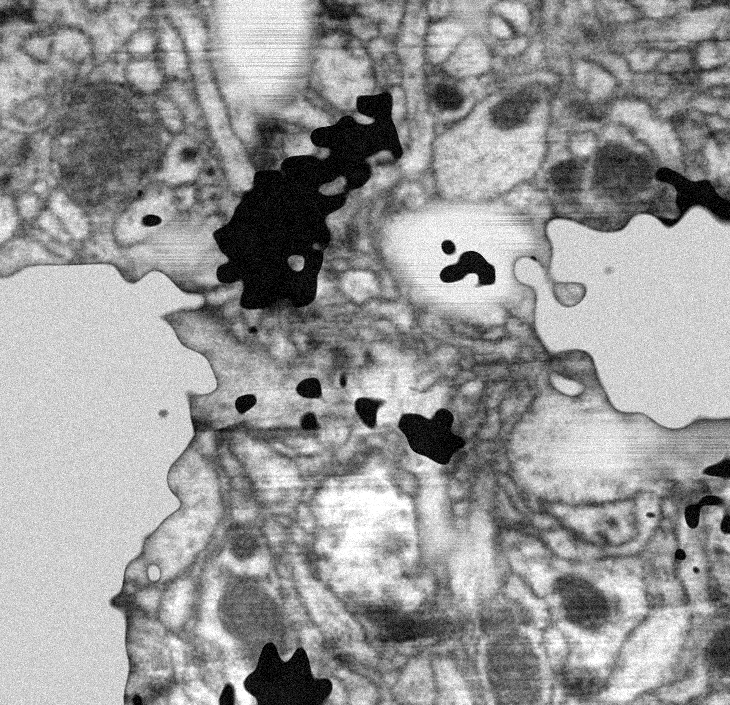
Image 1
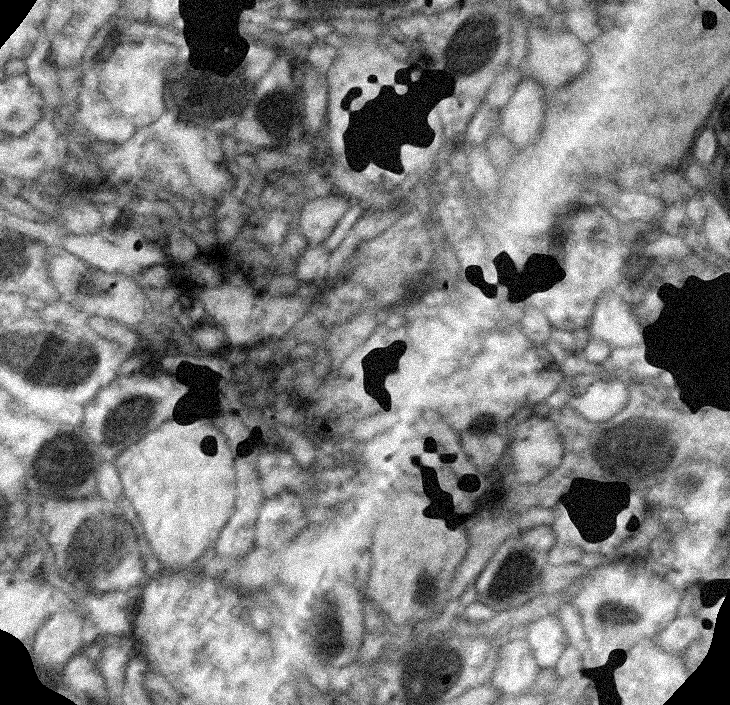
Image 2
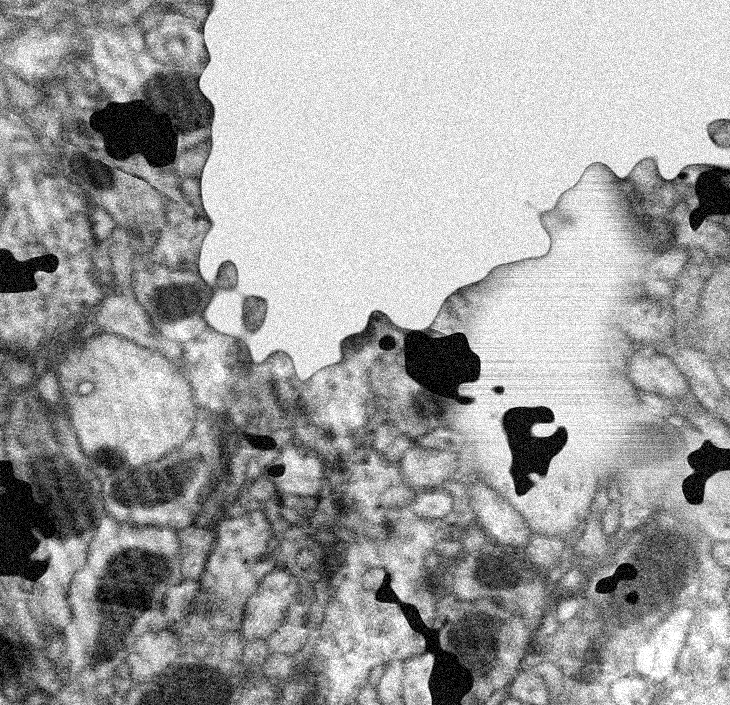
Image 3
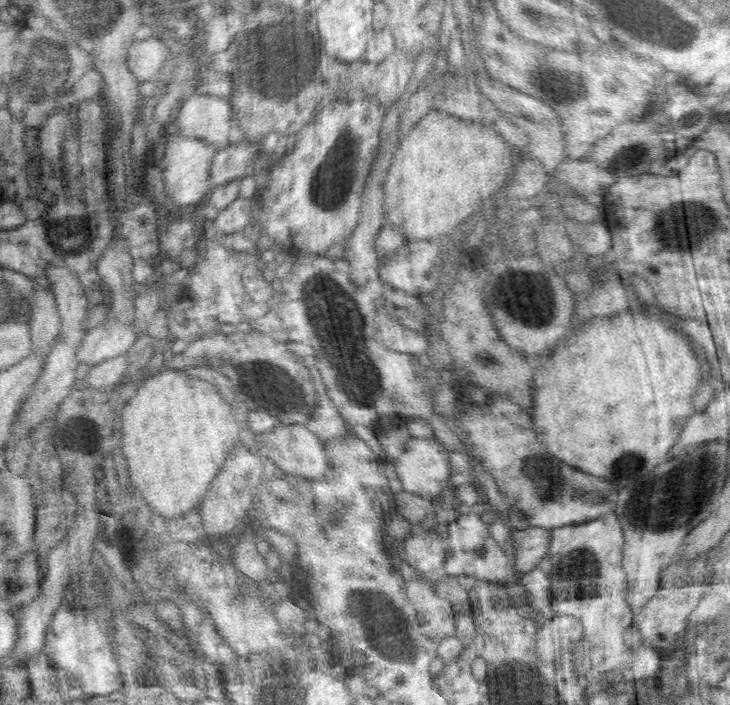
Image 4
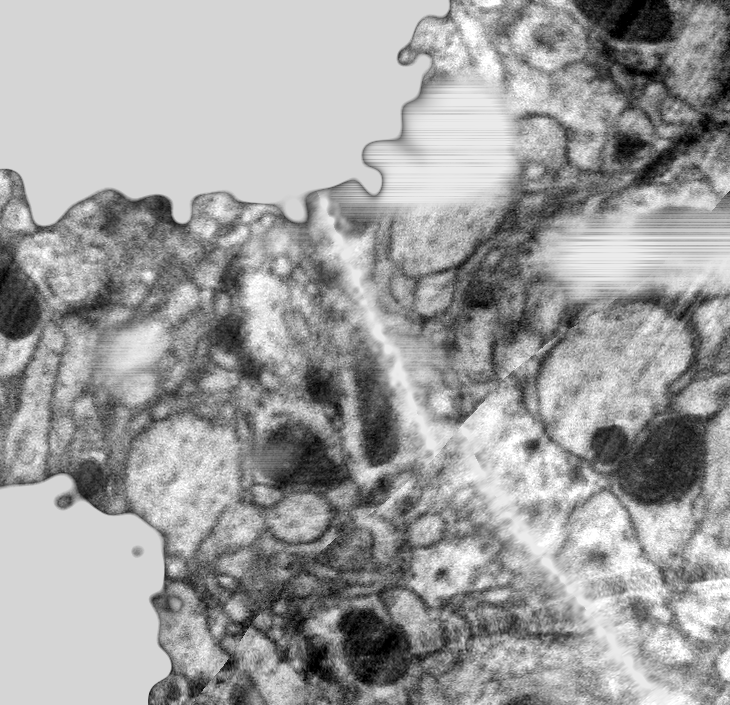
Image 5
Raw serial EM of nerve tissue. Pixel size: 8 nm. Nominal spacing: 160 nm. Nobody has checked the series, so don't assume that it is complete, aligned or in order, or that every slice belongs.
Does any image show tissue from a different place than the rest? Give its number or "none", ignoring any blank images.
none

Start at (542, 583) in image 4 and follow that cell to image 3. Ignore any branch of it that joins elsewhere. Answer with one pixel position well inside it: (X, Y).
(178, 602)

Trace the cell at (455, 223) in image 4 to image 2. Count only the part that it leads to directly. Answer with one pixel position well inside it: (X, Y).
(417, 547)

